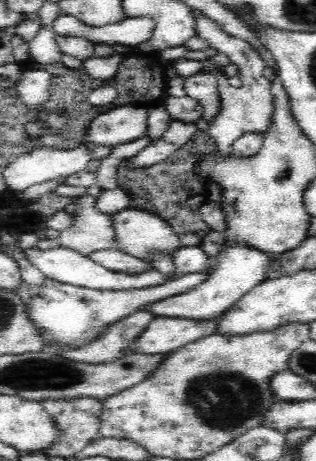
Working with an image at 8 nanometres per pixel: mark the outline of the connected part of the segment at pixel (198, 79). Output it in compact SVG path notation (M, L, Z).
M197 74L185 80L184 90L187 97L194 99L204 108L203 119L207 122L219 106L218 82L214 74Z

